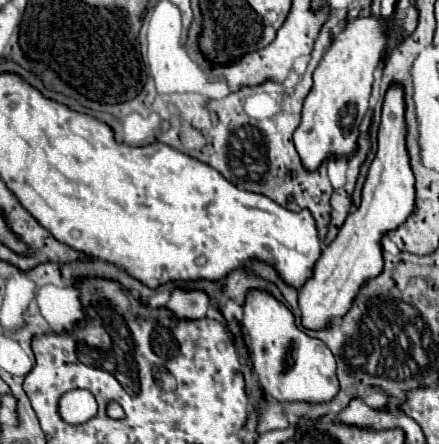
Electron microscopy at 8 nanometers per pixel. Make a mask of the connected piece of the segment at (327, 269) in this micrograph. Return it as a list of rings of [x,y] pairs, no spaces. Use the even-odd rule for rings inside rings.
[[[391,84],[385,94],[381,124],[379,124],[379,148],[375,160],[369,168],[367,180],[361,192],[359,208],[347,216],[337,238],[325,246],[317,268],[309,284],[299,292],[301,326],[305,330],[325,330],[333,326],[335,320],[343,318],[353,300],[357,298],[363,284],[383,272],[383,248],[381,238],[401,226],[415,208],[415,176],[409,164],[409,152],[405,146],[407,124],[405,124],[405,100],[403,86]]]

